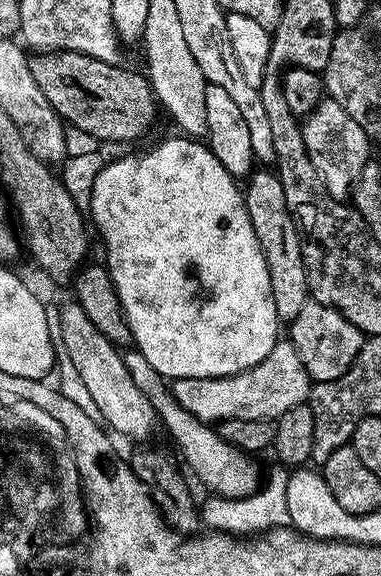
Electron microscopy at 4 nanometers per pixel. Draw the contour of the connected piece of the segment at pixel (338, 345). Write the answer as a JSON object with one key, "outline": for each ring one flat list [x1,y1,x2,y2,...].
{"outline":[[310,299,305,303,305,307,301,307,301,311,297,311,295,318,289,322,289,329,291,329,289,340,298,351,301,363,311,376,312,382,337,379,342,373,346,373,354,365,355,357,362,351,365,340,364,333,357,327,353,327,353,323,349,323,333,307,325,307]]}

